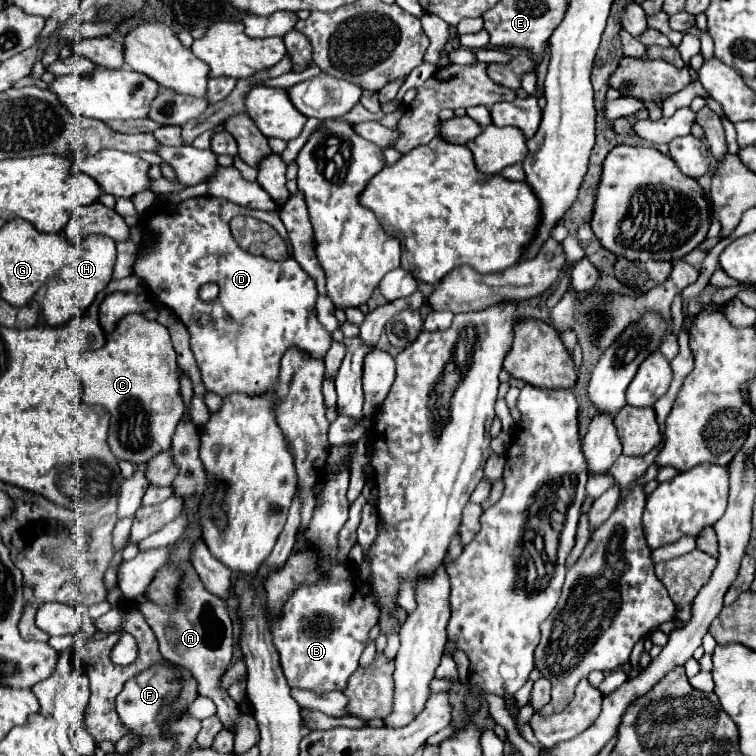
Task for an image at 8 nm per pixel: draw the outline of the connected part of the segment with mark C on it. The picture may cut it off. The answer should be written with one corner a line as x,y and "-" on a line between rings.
128,314
106,336
104,348
82,352
72,368
80,374
84,386
82,400
104,406
110,412
108,446
118,460
140,464
170,448
184,404
176,374
176,352
166,326
148,320
144,314

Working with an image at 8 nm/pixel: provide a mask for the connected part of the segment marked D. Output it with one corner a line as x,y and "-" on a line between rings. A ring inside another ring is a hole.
198,196
198,198
188,198
186,202
180,202
180,204
174,204
174,206
168,204
168,202
156,202
154,208
152,208
152,210
148,212
148,216
144,218
144,222
146,222
146,226
148,226
152,232
156,232
156,240
158,240
158,242
156,242
156,250
154,250
150,256
144,256
144,258
136,260
136,264
134,264
134,274
138,274
138,276
146,282
146,286
154,292
154,296
156,296
162,304
166,304
166,306
184,322
184,326
188,328
188,332
190,332
190,348
192,348
194,358
196,358
196,362
198,362
198,368
200,368
202,382
204,382
206,390
210,390
210,392
214,392
214,394
218,394
218,396
222,396
222,398
226,398
226,396
230,396
230,394
234,394
234,392
248,394
248,396
262,396
262,394
268,394
268,392
274,388
274,384
276,384
276,378
278,378
278,372
280,372
280,360
282,360
282,356
284,356
284,352
286,352
288,348
298,348
298,350
304,352
306,356
324,360
324,356
328,354
328,350
330,350
330,346
332,346
332,334
326,332
324,326
316,320
316,296
318,296
316,282
314,282
314,278
310,278
310,276
300,268
300,264
294,260
294,256
292,256
292,246
290,246
290,242
288,242
288,234
286,234
286,228
284,228
284,224
282,224
278,212
248,210
248,208
242,208
242,206
232,204
232,202
228,202
228,200
216,200
216,198
212,198
212,196
-
234,216
252,216
252,218
258,218
258,220
268,222
268,224
286,240
290,258
284,260
284,262
276,262
276,260
270,260
270,258
264,258
264,256
254,256
254,254
242,250
242,248
236,244
236,240
232,238
232,234
230,234
230,220
232,220
-
206,282
216,282
216,284
220,286
218,298
216,298
214,302
210,302
210,304
200,302
200,298
198,298
198,290
200,290
200,286
206,284

